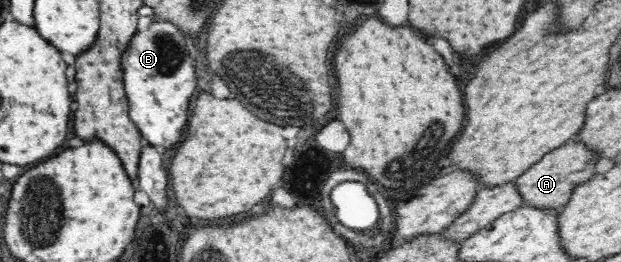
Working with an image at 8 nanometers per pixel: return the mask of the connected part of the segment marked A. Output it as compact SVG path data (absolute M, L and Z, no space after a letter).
M579 139L567 141L564 145L551 150L515 180L523 205L527 204L532 208L563 207L569 201L573 188L586 182L596 173L594 167L599 160L599 156Z

